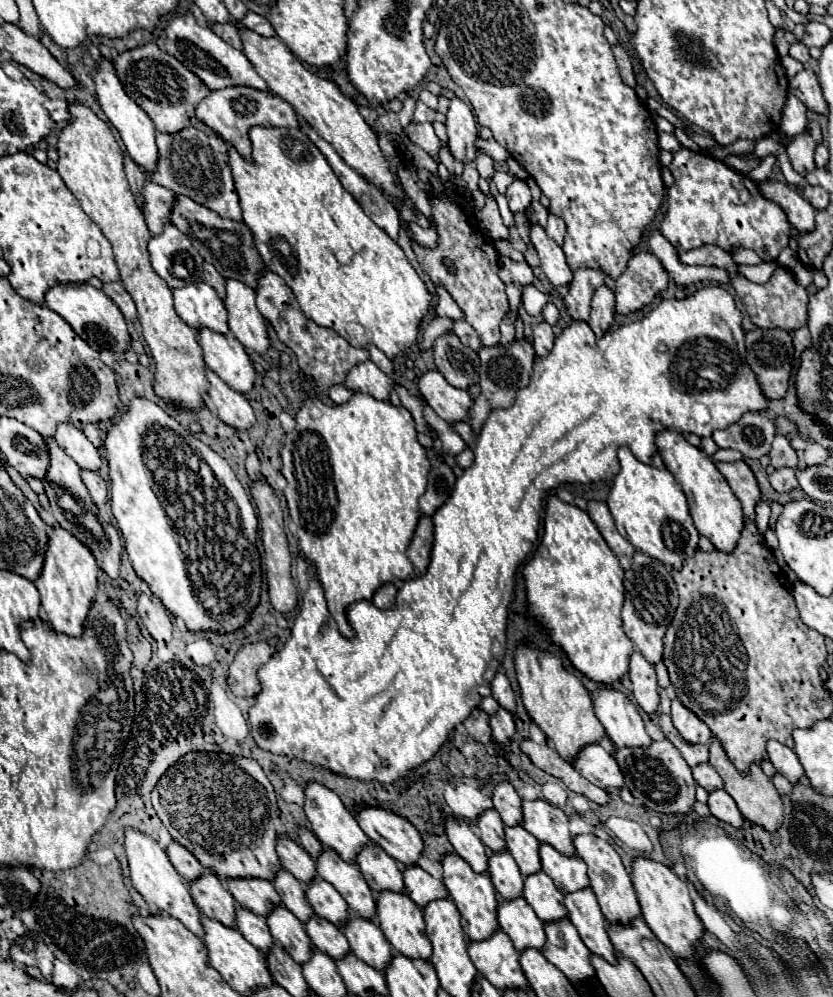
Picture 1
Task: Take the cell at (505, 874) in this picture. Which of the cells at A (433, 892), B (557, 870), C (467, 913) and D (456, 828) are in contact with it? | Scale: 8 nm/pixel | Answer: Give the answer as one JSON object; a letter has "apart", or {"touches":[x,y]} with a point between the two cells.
{"A":"apart","B":"apart","C":{"touches":[493,885]},"D":{"touches":[487,861]}}

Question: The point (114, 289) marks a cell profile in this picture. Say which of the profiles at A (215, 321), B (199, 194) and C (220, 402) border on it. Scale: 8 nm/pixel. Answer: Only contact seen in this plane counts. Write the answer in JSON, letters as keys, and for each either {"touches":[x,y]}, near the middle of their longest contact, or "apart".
{"A":"apart","B":"apart","C":"apart"}

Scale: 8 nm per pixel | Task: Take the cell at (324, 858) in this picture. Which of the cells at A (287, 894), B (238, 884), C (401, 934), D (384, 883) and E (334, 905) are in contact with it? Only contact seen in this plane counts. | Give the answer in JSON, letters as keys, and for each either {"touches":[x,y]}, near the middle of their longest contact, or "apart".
{"A":"apart","B":"apart","C":{"touches":[375,906]},"D":{"touches":[364,878]},"E":{"touches":[337,891]}}

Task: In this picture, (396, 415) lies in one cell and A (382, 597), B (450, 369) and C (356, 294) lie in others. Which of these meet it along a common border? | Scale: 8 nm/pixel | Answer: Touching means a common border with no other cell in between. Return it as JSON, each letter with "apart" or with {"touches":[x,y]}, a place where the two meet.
{"A":{"touches":[381,585]},"B":"apart","C":"apart"}

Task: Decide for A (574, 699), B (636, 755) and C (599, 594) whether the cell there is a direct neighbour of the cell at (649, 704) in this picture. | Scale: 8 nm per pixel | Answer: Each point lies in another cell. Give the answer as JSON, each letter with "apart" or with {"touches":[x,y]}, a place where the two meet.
{"A":"apart","B":"apart","C":{"touches":[629,661]}}

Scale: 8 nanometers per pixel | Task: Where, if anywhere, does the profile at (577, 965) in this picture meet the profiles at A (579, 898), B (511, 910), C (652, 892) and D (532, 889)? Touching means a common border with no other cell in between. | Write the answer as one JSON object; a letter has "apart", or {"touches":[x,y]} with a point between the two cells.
{"A":{"touches":[579,935]},"B":{"touches":[545,936]},"C":"apart","D":{"touches":[556,919]}}

